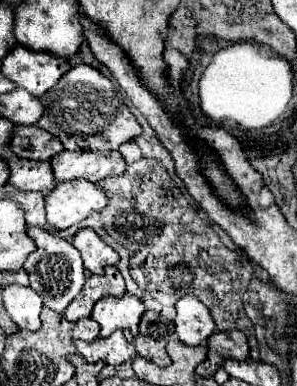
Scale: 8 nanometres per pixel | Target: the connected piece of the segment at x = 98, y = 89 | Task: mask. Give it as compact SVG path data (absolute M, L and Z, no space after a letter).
M77 62L71 70L41 98L45 108L43 118L37 122L41 130L49 130L61 138L65 150L95 150L95 152L111 152L117 150L123 142L141 134L141 126L125 104L125 94L117 88L117 84L103 76L93 66Z

